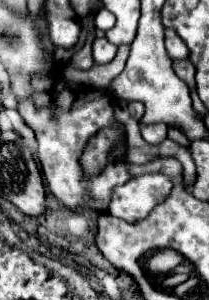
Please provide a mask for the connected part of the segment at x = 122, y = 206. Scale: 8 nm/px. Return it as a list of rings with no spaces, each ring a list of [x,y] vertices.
[[[149,174],[133,178],[131,182],[113,192],[109,212],[127,222],[141,220],[169,196],[171,188],[173,184],[165,174]]]

